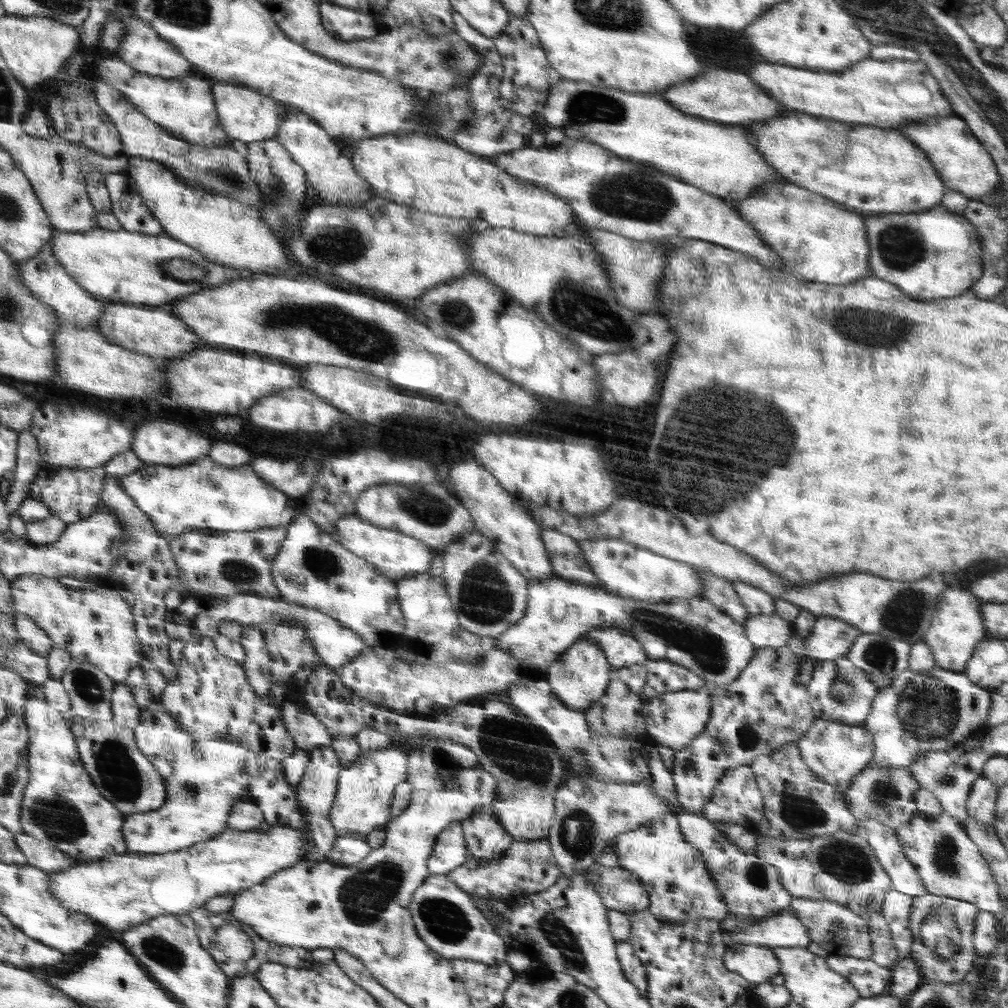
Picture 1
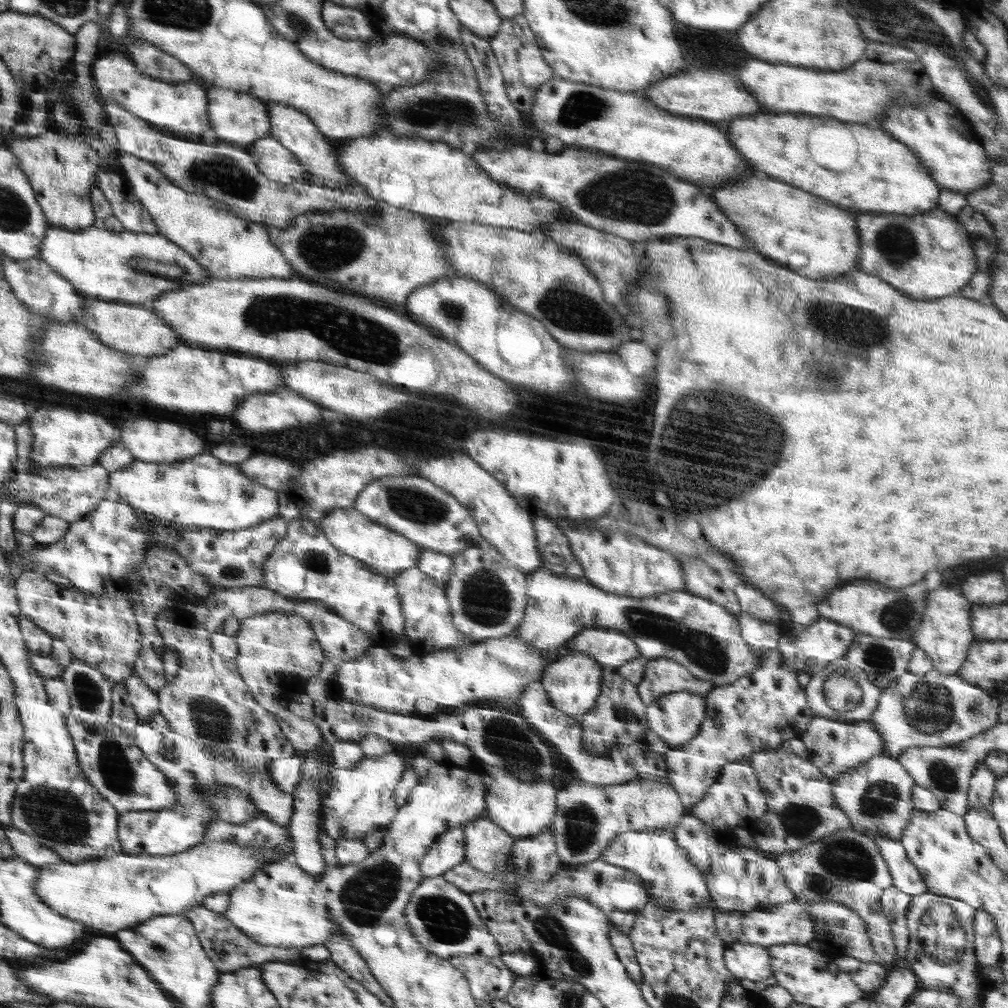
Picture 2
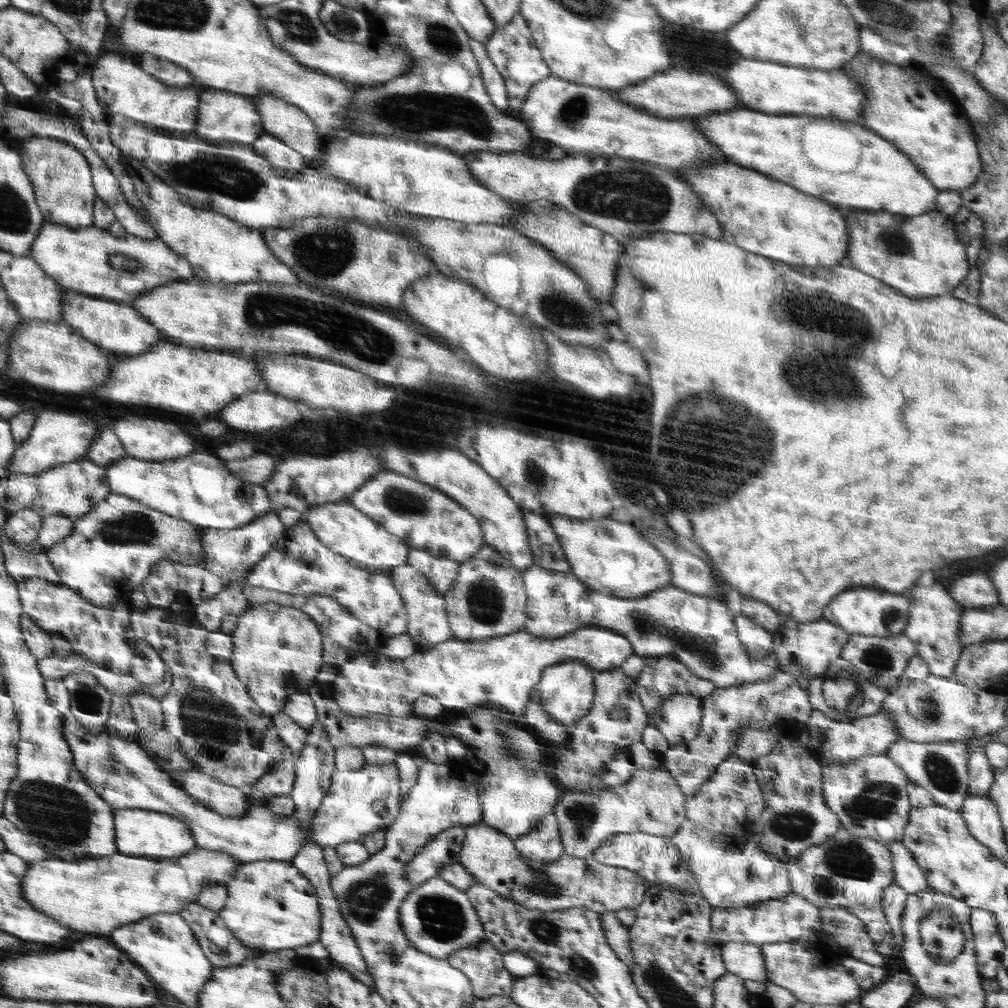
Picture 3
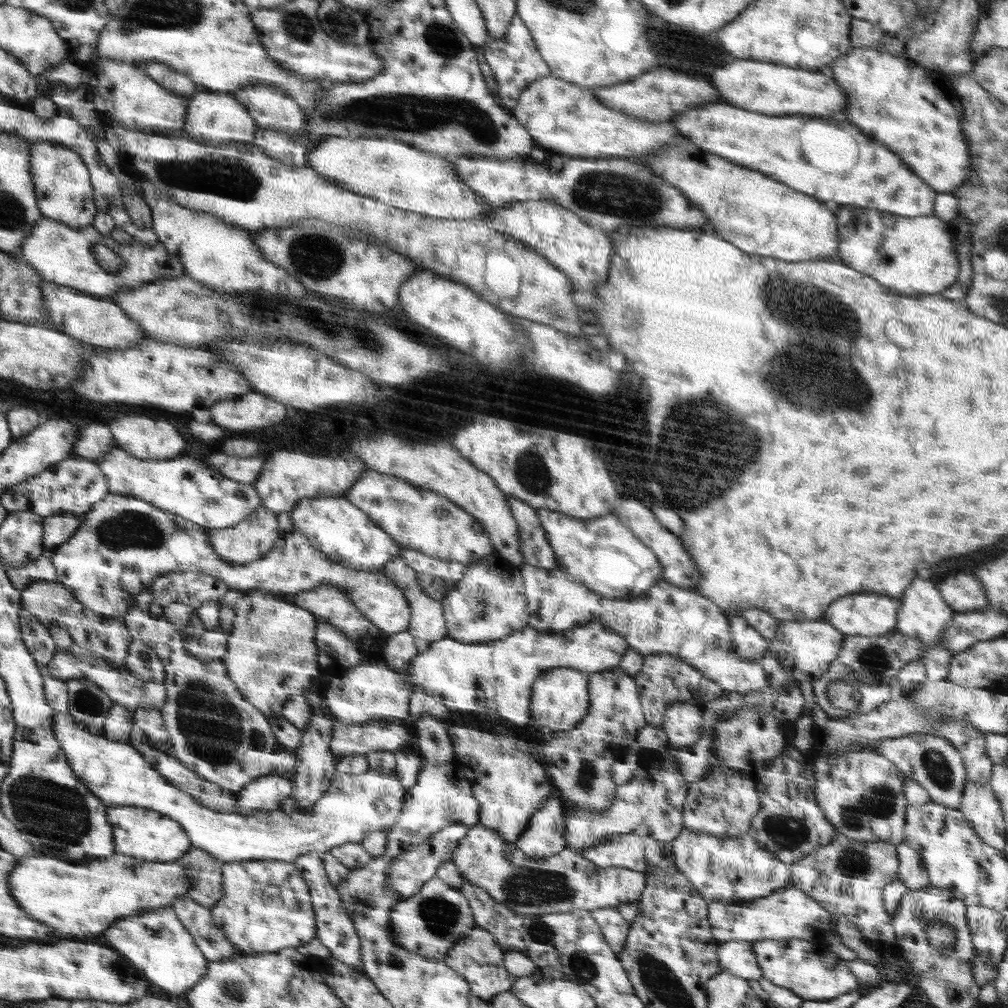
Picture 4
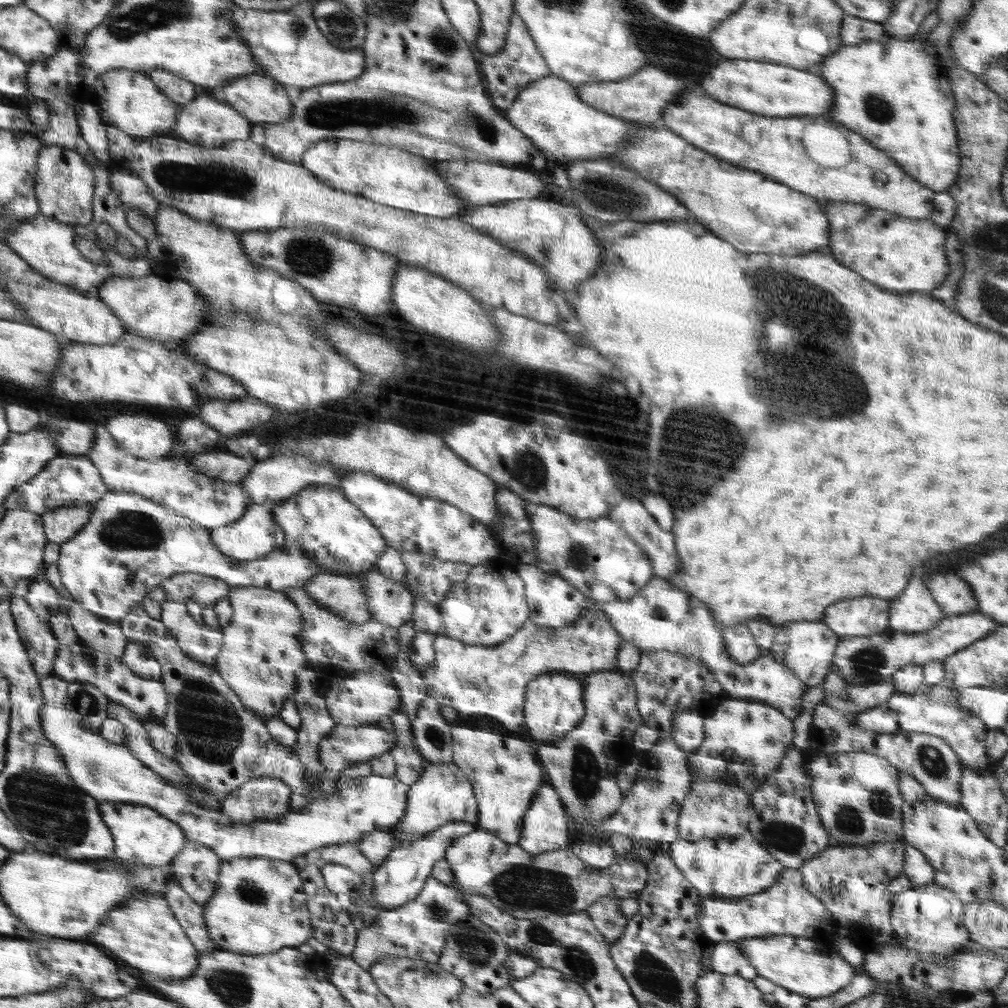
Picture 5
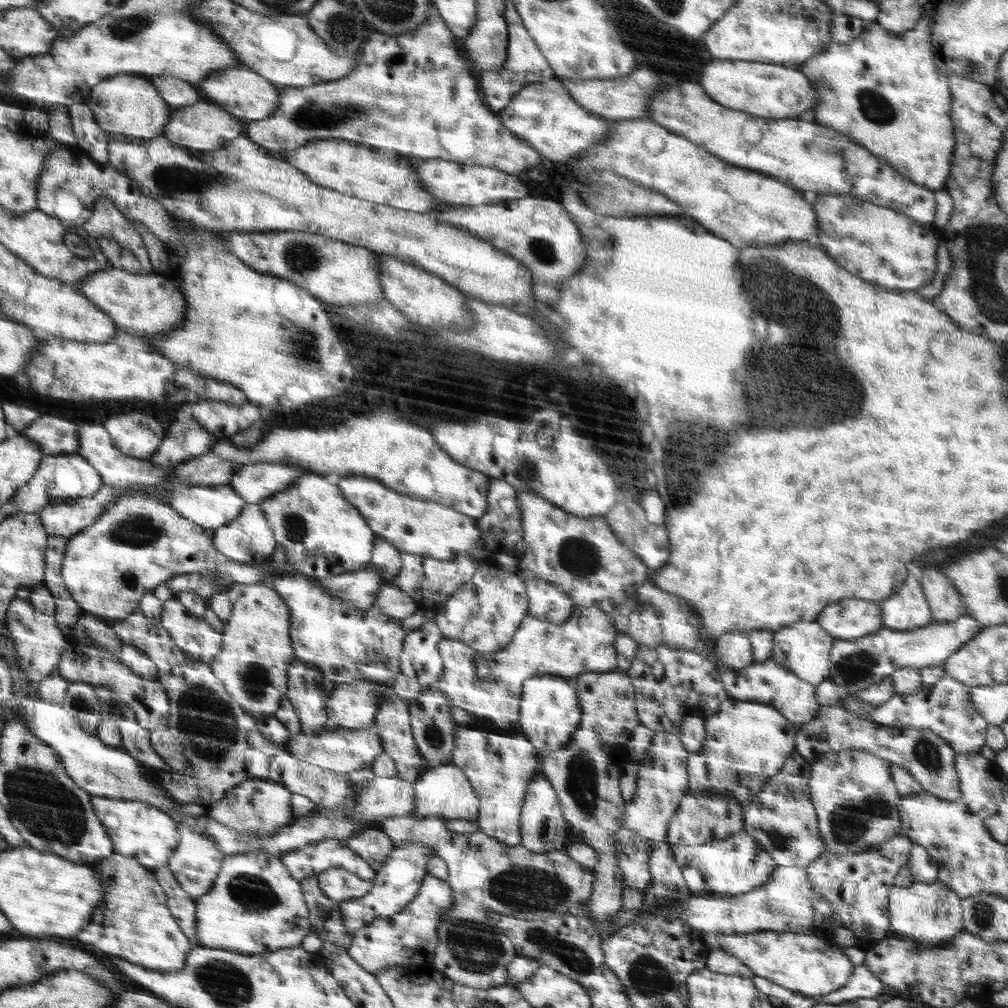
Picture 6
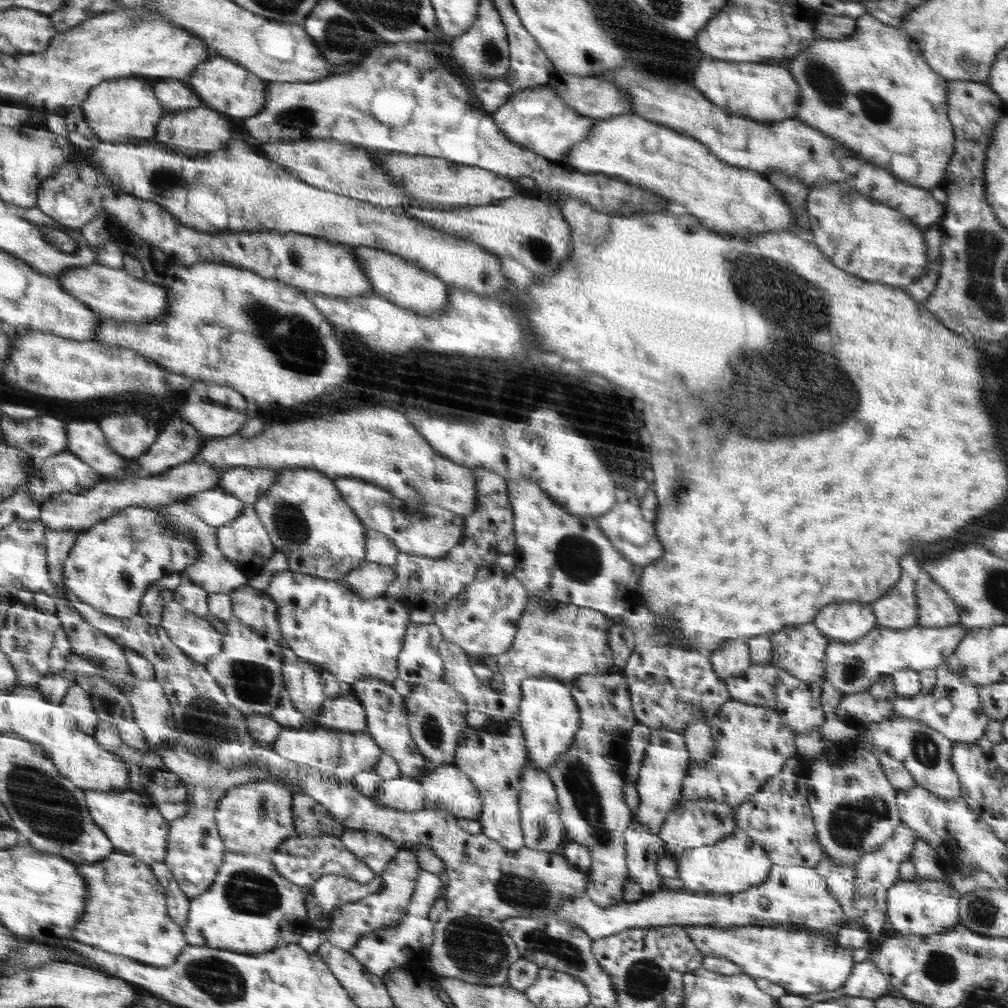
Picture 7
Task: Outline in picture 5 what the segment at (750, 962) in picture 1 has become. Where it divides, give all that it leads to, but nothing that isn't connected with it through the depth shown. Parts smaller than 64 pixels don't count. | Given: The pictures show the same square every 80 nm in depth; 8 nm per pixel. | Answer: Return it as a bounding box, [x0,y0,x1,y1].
[711,941,756,981]

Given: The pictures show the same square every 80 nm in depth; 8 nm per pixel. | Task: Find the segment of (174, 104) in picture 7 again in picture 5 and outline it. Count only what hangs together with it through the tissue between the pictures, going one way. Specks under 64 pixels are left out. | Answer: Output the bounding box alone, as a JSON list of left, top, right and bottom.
[146,67,197,106]

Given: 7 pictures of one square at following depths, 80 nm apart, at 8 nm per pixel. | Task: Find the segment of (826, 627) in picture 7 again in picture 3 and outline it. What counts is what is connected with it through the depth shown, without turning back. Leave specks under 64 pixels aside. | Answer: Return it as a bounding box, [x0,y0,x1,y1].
[823,588,911,636]

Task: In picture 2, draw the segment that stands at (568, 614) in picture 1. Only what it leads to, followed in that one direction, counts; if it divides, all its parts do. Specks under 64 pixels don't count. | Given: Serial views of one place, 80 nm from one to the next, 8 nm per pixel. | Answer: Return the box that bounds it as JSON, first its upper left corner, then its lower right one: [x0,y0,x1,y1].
[513,566,759,687]

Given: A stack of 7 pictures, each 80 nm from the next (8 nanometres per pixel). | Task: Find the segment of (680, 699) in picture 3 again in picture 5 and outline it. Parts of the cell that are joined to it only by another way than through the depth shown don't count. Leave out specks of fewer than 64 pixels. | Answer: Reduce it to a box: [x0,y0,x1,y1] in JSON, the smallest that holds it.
[670,710,705,754]

